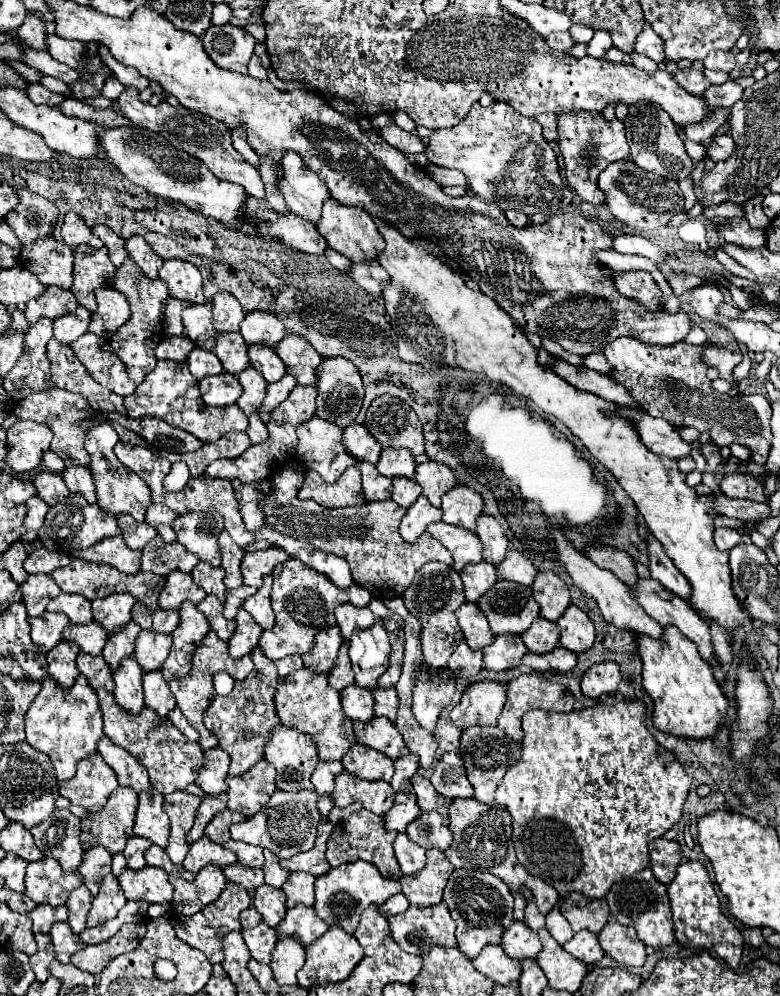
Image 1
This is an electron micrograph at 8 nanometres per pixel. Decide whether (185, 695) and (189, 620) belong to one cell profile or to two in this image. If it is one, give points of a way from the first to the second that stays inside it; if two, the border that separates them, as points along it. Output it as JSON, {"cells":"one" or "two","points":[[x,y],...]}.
{"cells":"two","points":[[168,682],[174,679],[183,679],[190,673],[192,663],[194,662],[194,655],[197,653],[199,644],[202,644],[204,637],[211,630]]}

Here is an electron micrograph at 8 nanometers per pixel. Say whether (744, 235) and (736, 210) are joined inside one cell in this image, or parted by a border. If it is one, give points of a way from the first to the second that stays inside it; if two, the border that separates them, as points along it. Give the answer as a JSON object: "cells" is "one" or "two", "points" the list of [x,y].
{"cells":"two","points":[[704,219],[708,218],[712,220],[714,217],[743,218]]}

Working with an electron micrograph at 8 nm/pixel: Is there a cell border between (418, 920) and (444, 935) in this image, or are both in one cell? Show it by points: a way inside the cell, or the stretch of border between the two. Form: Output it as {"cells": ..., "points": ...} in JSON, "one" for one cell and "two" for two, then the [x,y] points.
{"cells":"one","points":[[430,925]]}

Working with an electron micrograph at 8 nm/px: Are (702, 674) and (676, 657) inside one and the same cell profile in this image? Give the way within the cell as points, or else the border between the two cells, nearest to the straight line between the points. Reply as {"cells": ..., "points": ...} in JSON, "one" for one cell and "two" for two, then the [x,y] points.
{"cells":"one","points":[[689,670]]}

